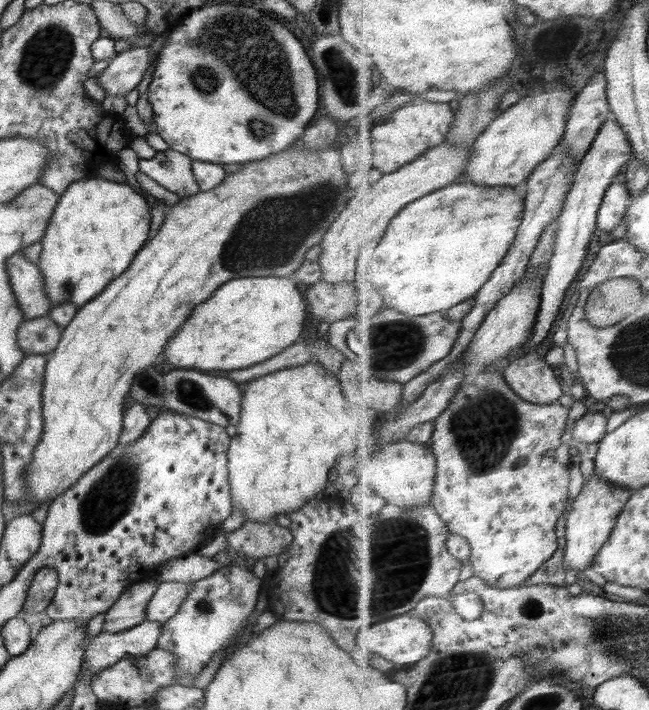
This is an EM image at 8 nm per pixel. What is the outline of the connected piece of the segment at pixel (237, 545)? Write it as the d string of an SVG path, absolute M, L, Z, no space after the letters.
M246 521L242 527L228 533L227 548L243 552L247 556L263 559L267 556L278 556L289 548L293 534L288 527L270 523Z

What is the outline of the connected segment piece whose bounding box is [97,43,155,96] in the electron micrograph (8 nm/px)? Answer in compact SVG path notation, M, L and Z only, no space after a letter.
M141 43L132 45L115 55L108 67L97 76L98 84L106 95L124 95L134 90L154 60L151 48Z

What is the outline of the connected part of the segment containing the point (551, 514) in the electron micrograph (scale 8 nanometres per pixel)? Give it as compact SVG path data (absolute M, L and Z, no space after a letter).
M487 369L476 376L468 375L465 382L462 382L456 398L450 403L450 407L436 419L436 432L432 445L439 460L439 481L436 482L436 492L432 504L447 523L447 528L451 532L468 538L472 546L470 563L476 570L475 576L488 580L492 586L515 587L516 585L526 584L526 581L532 575L535 575L556 554L557 550L560 550L560 547L558 548L560 537L558 538L556 528L558 528L558 522L568 514L566 508L570 506L574 499L570 496L571 465L558 462L554 454L562 446L562 436L569 437L567 430L570 409L563 406L560 401L550 404L536 404L528 401L512 389L504 376L504 372L500 369Z

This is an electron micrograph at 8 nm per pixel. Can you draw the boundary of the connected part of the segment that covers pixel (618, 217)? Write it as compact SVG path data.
M614 182L608 189L604 204L600 209L599 228L605 232L612 232L614 228L618 228L624 222L630 199L630 187L627 183Z

